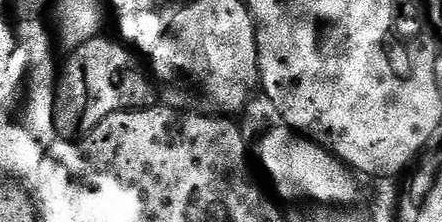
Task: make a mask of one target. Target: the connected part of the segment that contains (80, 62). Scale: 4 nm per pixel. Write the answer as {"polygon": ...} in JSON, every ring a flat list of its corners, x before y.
{"polygon":[[95,36,89,38,83,46,78,46,69,55,66,67,61,67,60,73,56,78,56,89,54,92,54,132,59,139,77,140,85,138,86,135,104,121,108,116,116,112,125,110,145,110,148,106,155,105,154,90,155,83,151,75,144,69,139,59,129,46,122,45,121,42,113,37,102,38]]}

